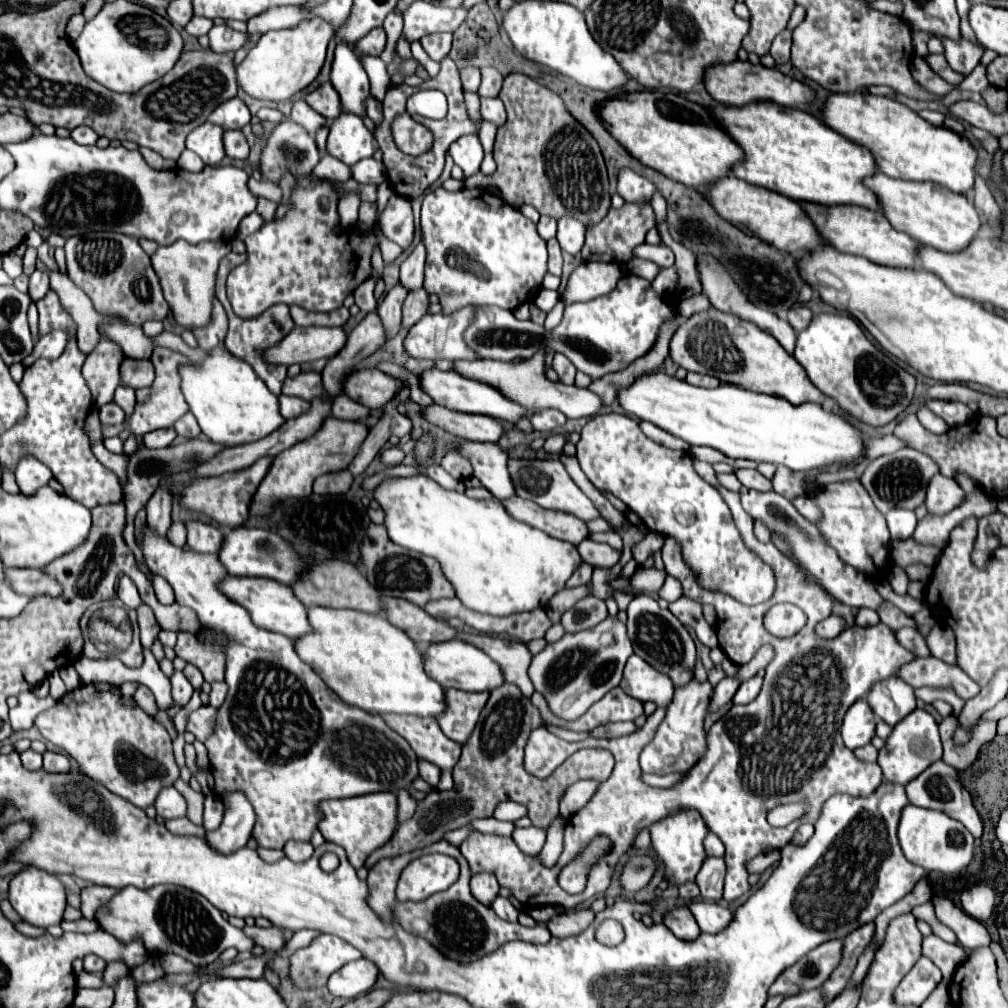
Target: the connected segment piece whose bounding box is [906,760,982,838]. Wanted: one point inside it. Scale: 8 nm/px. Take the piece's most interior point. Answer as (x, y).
(937, 787)

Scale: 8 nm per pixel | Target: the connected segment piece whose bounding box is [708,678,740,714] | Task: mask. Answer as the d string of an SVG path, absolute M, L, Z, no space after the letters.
M724 678L724 680L714 688L714 692L712 692L708 714L718 712L722 706L730 704L732 698L734 698L734 694L736 694L736 690L738 690L738 686L740 686L740 682L736 682L734 678Z

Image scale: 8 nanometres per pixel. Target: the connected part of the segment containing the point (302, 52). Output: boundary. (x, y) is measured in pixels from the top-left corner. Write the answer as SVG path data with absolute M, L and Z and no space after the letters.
M320 18L298 24L296 28L270 30L262 34L258 44L236 66L240 90L244 90L248 96L256 100L270 100L270 102L290 100L300 90L308 88L320 74L326 60L326 46L332 36L334 28Z

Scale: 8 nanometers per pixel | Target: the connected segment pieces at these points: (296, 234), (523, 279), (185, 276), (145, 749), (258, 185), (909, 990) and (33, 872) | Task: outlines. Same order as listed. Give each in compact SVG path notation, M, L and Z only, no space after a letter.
M304 176L296 180L296 190L290 198L292 210L276 222L266 222L258 232L248 236L248 260L236 266L228 276L228 300L238 316L254 318L262 314L272 304L298 304L312 312L332 312L342 306L344 298L362 284L372 270L370 256L372 248L378 244L376 238L364 238L356 230L348 230L340 236L334 236L334 226L338 224L338 196L330 184L316 180L314 176Z
M436 188L434 192L426 194L422 202L422 234L428 252L424 288L442 298L442 312L446 314L468 304L514 310L534 298L540 290L548 260L546 242L538 236L534 222L492 194L488 188L462 188L458 192Z
M174 242L170 246L158 246L158 250L152 254L152 266L160 278L164 296L174 312L176 322L184 328L194 328L210 322L216 270L220 260L230 250L230 244L226 242L200 242L196 246L188 242Z
M90 684L68 692L54 708L38 714L34 724L46 740L66 750L80 764L84 776L138 808L152 806L158 792L172 786L180 776L166 728L142 708L124 706L118 688L112 684Z
M250 176L248 180L248 187L254 195L272 200L277 204L280 203L282 191L279 186L273 183L267 183L267 181L263 180L257 181L255 178Z
M920 956L920 960L896 988L894 998L900 1004L922 1004L928 998L928 994L938 986L940 980L942 980L940 968L936 968L936 964L932 964L932 960L928 960L926 956Z
M34 866L18 872L10 880L8 900L24 922L38 926L38 928L48 928L52 924L60 924L64 908L66 908L66 894L64 894L62 882L54 874L48 874L46 870L40 870L40 868L34 868Z

